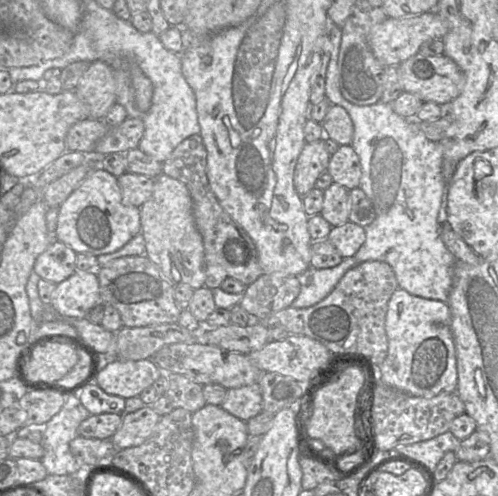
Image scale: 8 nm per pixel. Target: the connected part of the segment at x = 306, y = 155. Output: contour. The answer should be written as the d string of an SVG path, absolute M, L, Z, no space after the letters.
M323 139L305 143L293 175L294 187L300 196L313 189L319 175L327 171L330 156Z

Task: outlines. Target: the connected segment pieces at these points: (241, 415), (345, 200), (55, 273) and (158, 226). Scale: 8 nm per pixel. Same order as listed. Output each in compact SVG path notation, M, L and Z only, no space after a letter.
M258 382L227 389L221 407L245 422L258 415L262 411L262 393Z
M333 182L323 192L324 199L320 215L332 227L346 223L350 213L349 190Z
M53 239L48 248L37 257L33 270L41 278L58 284L75 272L76 257L77 253L71 247Z
M166 174L154 179L152 196L140 206L141 233L146 242L146 255L157 265L163 276L174 286L187 284L194 290L205 286L206 272L203 239L196 227L193 202L187 186Z

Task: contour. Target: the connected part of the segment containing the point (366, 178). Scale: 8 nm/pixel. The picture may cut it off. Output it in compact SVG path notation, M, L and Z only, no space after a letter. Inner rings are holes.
M329 26L332 47L326 72L325 93L331 105L345 108L354 125L351 146L360 159L362 175L359 188L374 206L376 217L364 227L366 240L351 257L331 268L307 268L298 277L300 292L291 304L307 308L323 300L344 274L365 261L386 262L393 269L398 288L408 293L447 303L456 259L442 241L440 226L448 184L443 178L443 148L440 142L429 140L415 121L397 114L391 104L377 102L359 106L347 101L339 88L338 54L342 27Z

